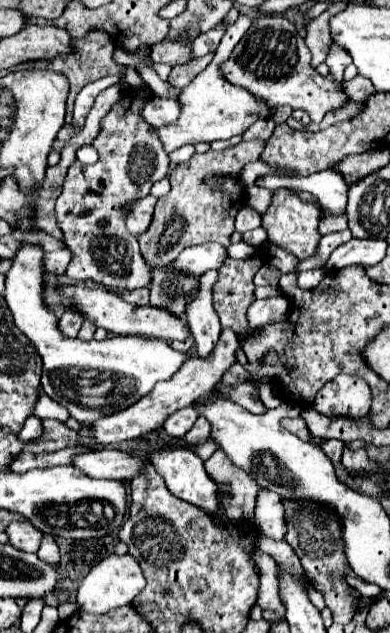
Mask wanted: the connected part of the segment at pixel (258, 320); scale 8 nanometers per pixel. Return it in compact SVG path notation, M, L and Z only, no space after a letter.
M285 296L255 300L253 306L249 306L249 310L247 310L247 320L251 326L247 336L251 336L257 330L257 326L285 322L289 318L289 308L291 308L291 304L289 304L289 300L285 300Z

